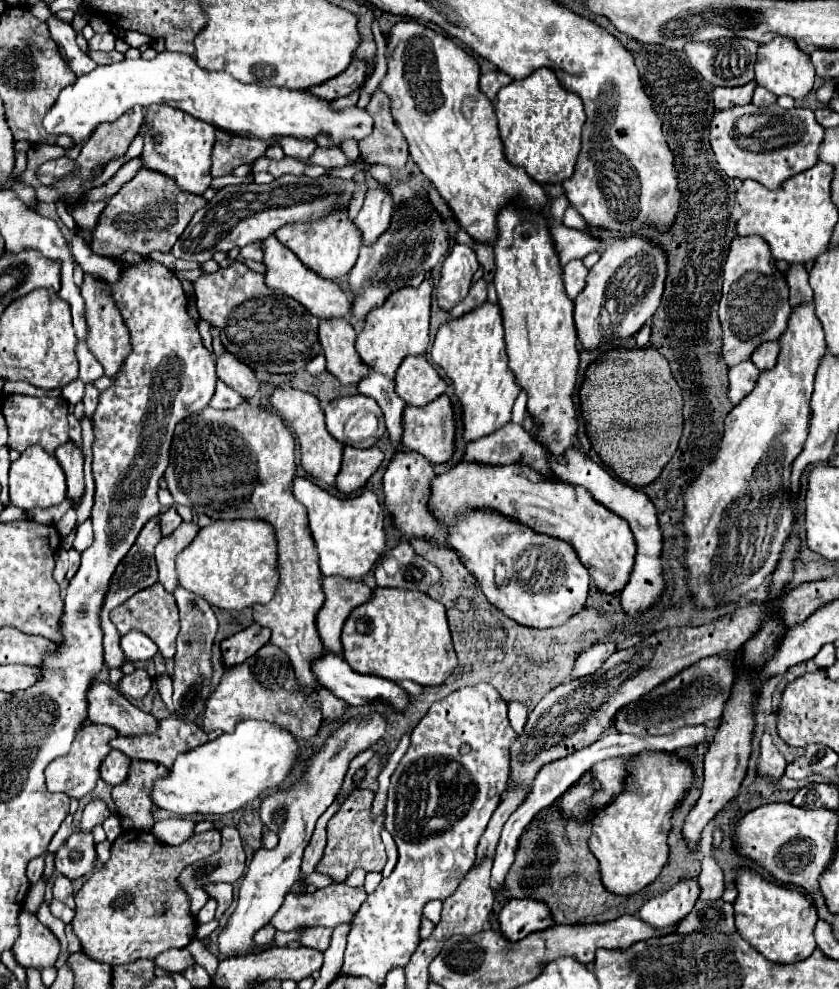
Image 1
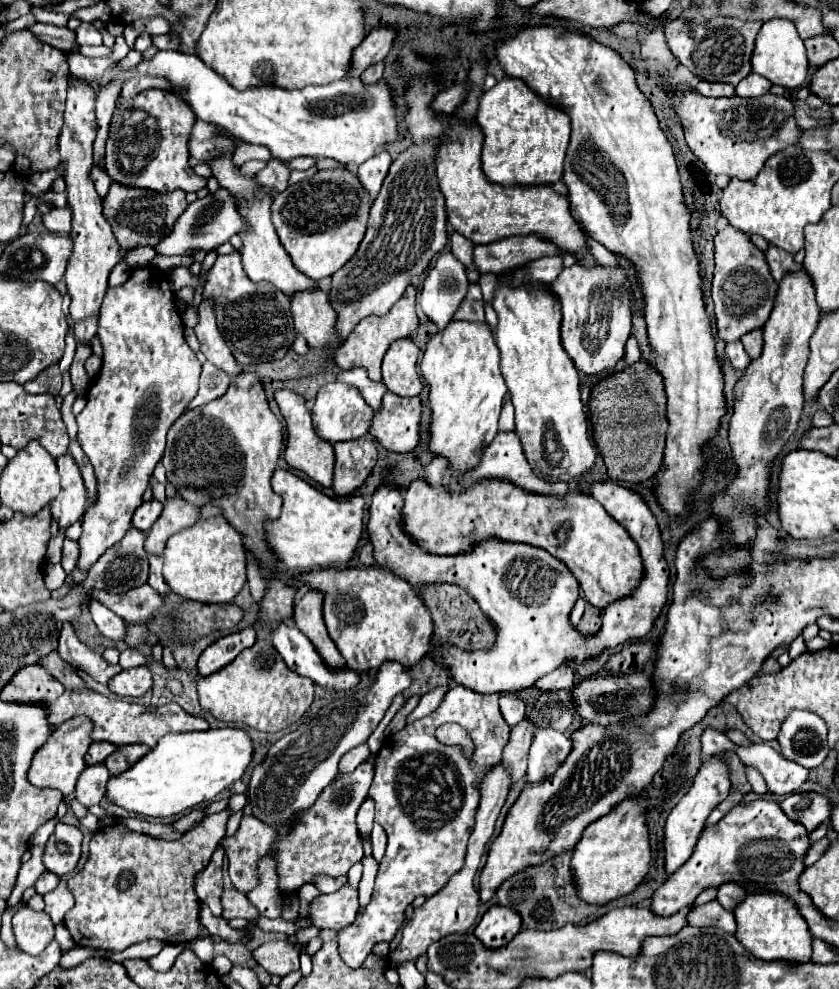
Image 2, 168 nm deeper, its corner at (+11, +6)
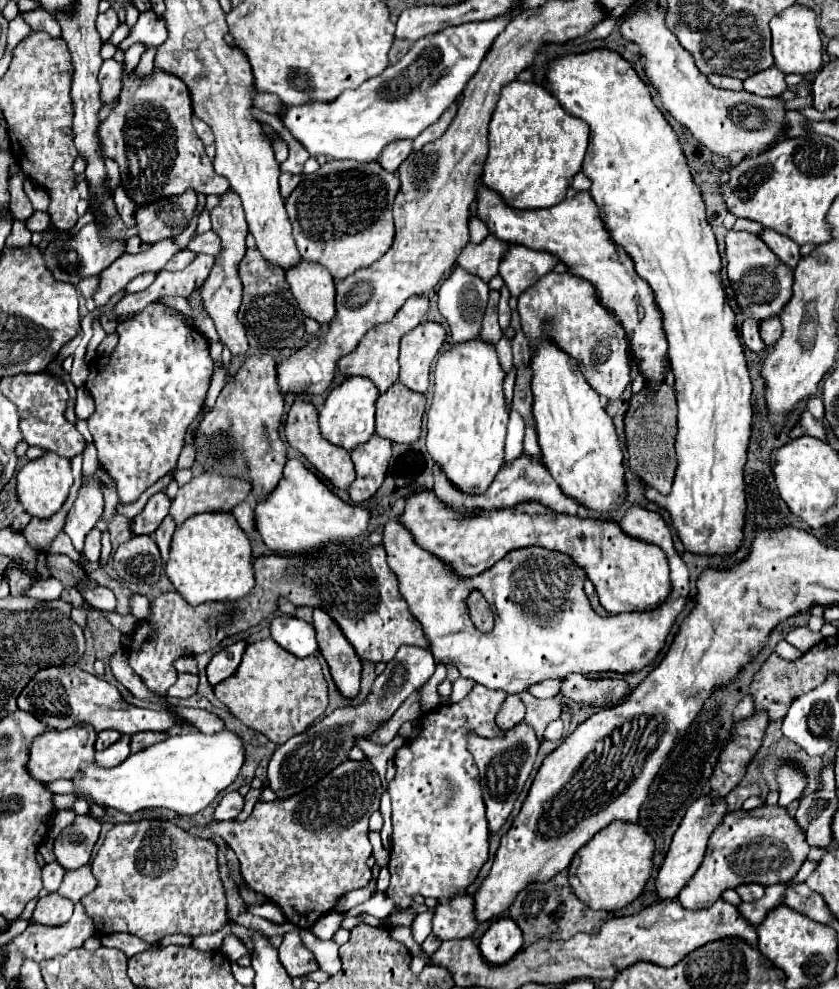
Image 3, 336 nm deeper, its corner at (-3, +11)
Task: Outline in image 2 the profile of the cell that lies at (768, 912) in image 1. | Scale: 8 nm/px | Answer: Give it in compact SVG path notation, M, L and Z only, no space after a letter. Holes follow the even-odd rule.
M752 893L736 909L736 939L758 959L804 963L812 957L812 933L808 933L806 921L794 909L792 901L776 893Z

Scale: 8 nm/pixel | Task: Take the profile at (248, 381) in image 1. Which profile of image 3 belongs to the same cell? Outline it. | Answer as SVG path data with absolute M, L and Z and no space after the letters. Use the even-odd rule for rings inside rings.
M228 190L210 216L212 216L212 230L222 238L222 252L216 256L214 268L200 288L202 300L204 300L204 308L206 308L208 316L216 324L220 342L232 352L232 356L244 356L248 352L248 342L246 342L244 326L238 322L236 312L238 312L238 306L242 300L242 282L238 278L238 262L242 260L244 250L246 250L244 238L248 234L248 224L244 220L244 210L242 210L238 194L234 194L234 190Z

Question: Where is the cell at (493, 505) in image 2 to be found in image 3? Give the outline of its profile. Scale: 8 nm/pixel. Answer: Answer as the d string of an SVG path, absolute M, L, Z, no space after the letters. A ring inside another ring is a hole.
M420 490L406 500L406 508L404 508L404 514L400 516L400 522L412 532L414 542L420 548L432 552L434 556L438 556L440 560L450 564L460 576L476 576L476 574L484 572L486 568L496 564L500 558L504 558L514 548L542 546L542 548L548 548L548 550L564 552L578 566L582 566L586 576L592 580L592 584L594 584L594 588L600 596L600 604L612 614L656 608L670 594L668 560L666 560L664 552L656 544L646 544L642 540L632 540L632 536L626 536L622 532L620 524L614 522L614 520L578 518L578 516L560 514L560 512L556 514L554 510L550 510L548 506L544 506L540 502L520 502L512 508L502 508L502 510L498 508L498 510L490 510L490 512L480 510L480 512L474 512L470 516L456 518L456 512L450 506L446 506L434 494L434 490Z

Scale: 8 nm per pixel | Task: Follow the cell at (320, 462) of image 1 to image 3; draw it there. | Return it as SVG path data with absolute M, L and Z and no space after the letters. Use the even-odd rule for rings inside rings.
M296 400L288 412L286 418L286 440L288 444L298 450L320 474L324 474L336 488L346 490L352 480L356 478L354 474L354 464L350 460L350 452L346 452L344 448L338 448L330 442L326 442L326 438L320 434L320 424L318 424L318 410L314 404L304 402L304 400Z

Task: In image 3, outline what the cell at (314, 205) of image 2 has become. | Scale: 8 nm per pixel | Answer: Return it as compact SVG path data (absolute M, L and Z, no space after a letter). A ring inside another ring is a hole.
M330 160L314 174L304 176L304 180L286 198L286 210L294 228L294 238L298 252L304 260L322 264L330 270L334 278L346 278L358 268L370 266L374 260L386 252L394 240L392 222L392 202L400 188L398 176L384 172L378 162L354 162L354 160Z

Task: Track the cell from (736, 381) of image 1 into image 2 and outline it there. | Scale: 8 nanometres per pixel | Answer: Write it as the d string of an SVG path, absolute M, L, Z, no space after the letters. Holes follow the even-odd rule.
M740 341L726 343L726 357L730 359L730 363L732 363L736 369L746 369L748 363L752 361L752 359L748 357L748 353L744 351L744 347L740 345Z

